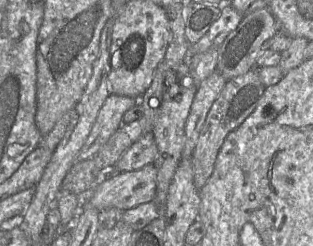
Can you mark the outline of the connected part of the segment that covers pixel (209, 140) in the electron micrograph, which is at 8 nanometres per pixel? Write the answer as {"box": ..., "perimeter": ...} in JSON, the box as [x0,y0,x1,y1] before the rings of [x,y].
{"box":[192,67,265,191],"perimeter":[[[257,67],[226,82],[208,113],[192,156],[194,184],[199,191],[202,190],[212,176],[218,154],[225,139],[255,110],[265,88],[260,80]]]}

